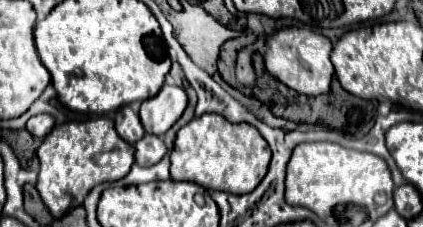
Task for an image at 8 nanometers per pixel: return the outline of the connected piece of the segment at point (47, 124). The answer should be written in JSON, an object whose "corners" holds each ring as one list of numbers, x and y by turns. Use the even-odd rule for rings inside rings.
{"corners":[[38,114,38,116,32,116,26,124,28,132,38,136,38,138,44,138,52,128,54,128,54,118,50,114]]}

